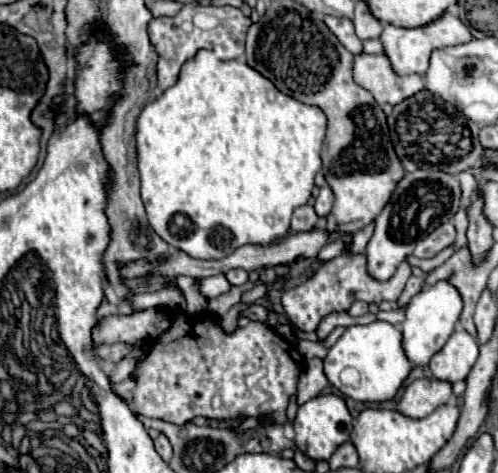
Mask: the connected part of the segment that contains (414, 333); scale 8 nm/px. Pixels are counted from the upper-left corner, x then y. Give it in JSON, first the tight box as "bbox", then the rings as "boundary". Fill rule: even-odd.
{"bbox":[401,281,463,365],"boundary":[[[437,281],[435,285],[423,287],[417,295],[411,297],[411,301],[405,307],[405,319],[401,323],[403,333],[403,349],[413,365],[427,365],[429,357],[445,345],[449,339],[449,333],[453,333],[455,323],[459,321],[463,309],[463,301],[459,291],[449,281]]]}

